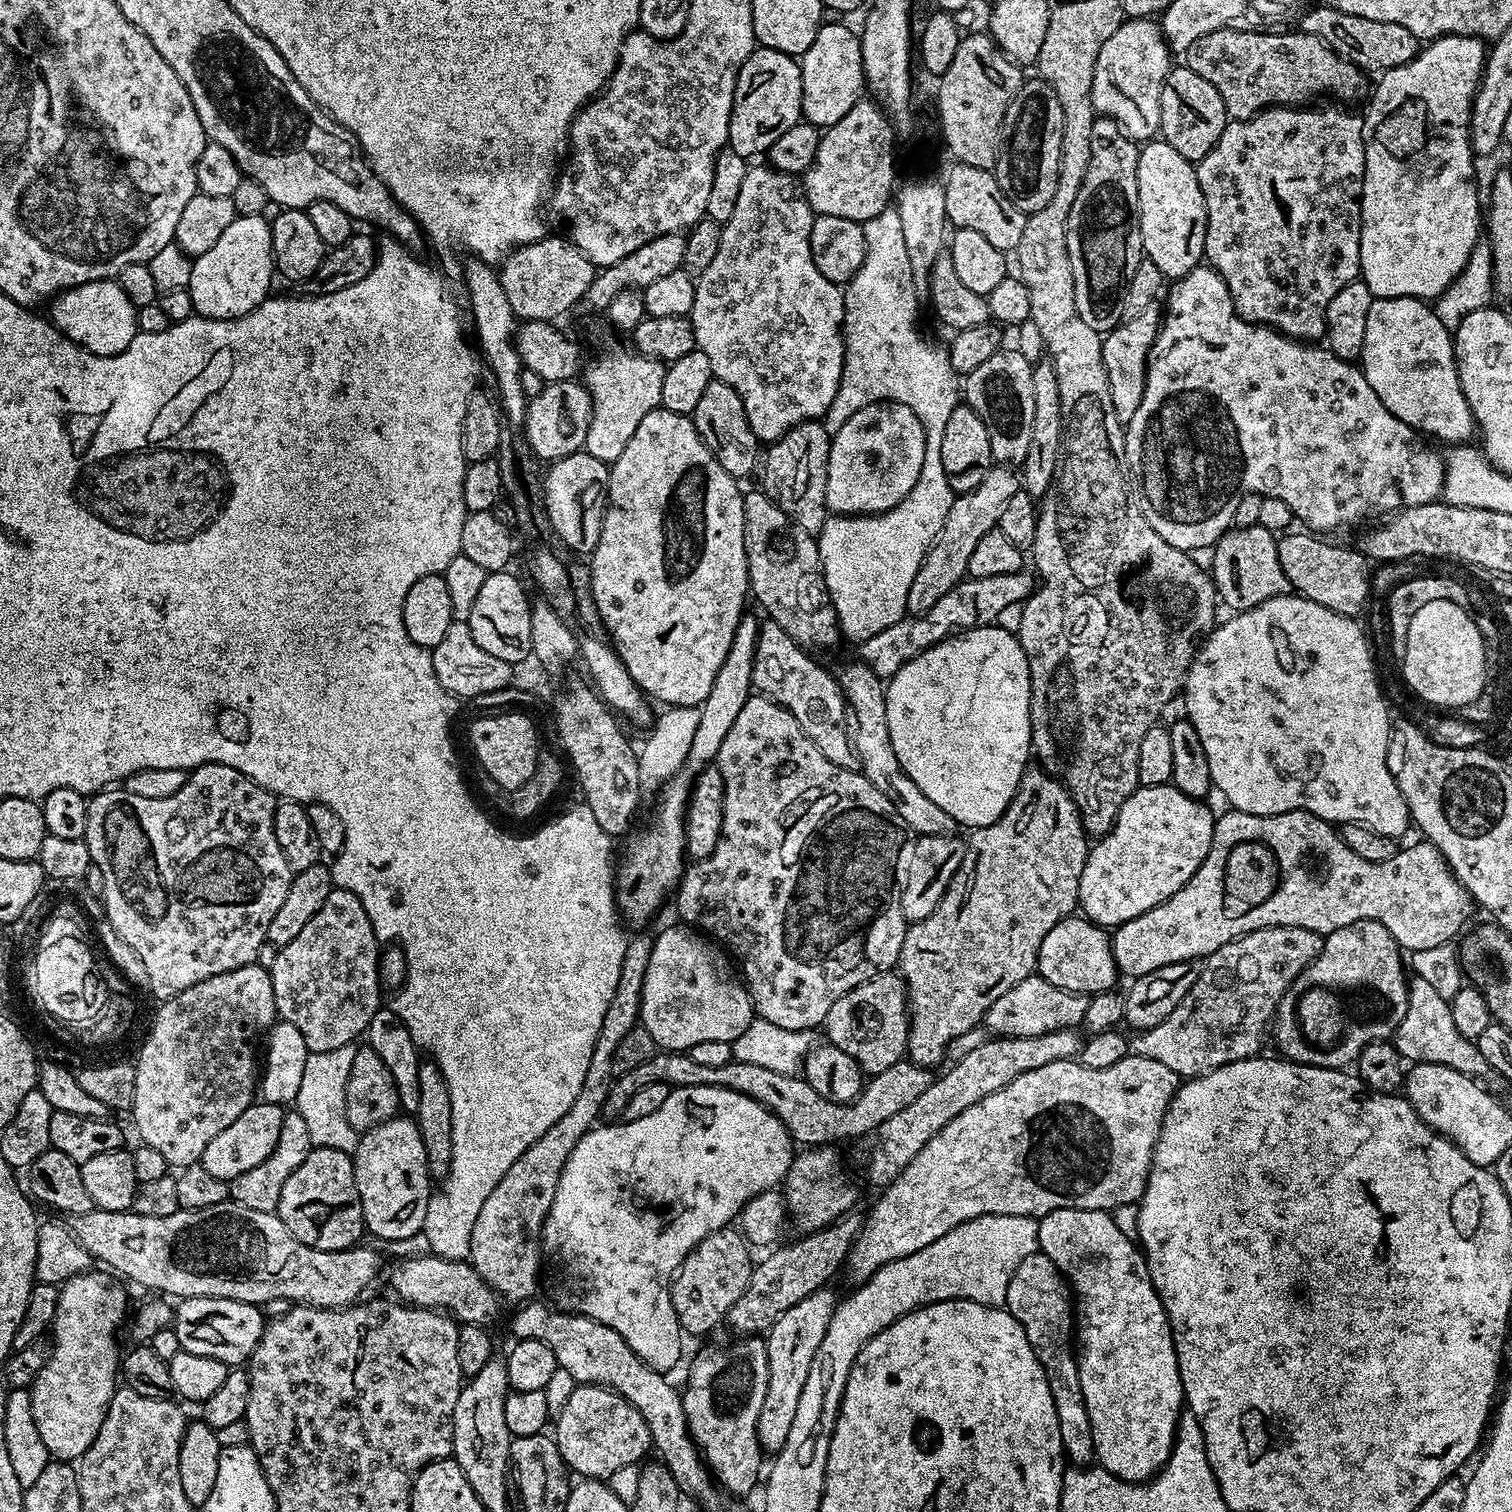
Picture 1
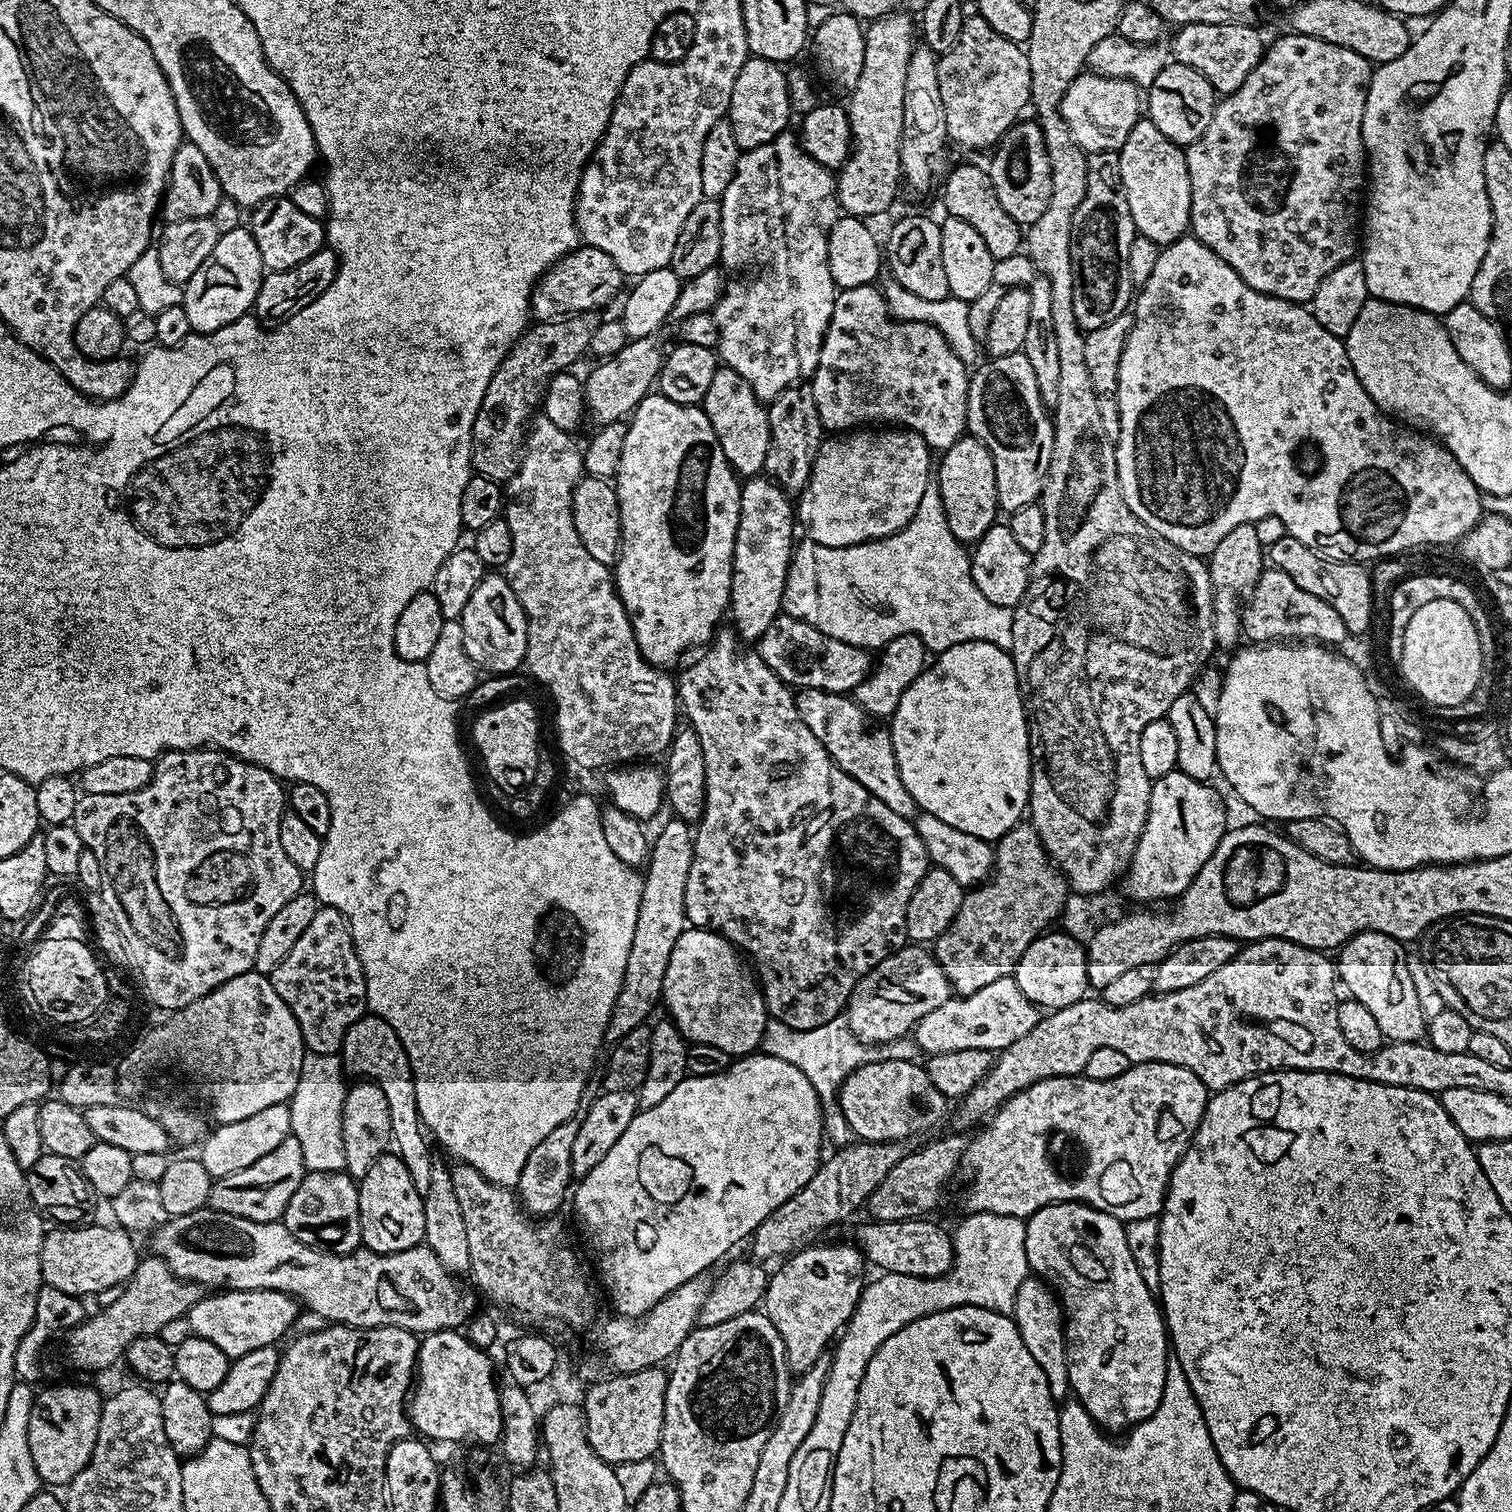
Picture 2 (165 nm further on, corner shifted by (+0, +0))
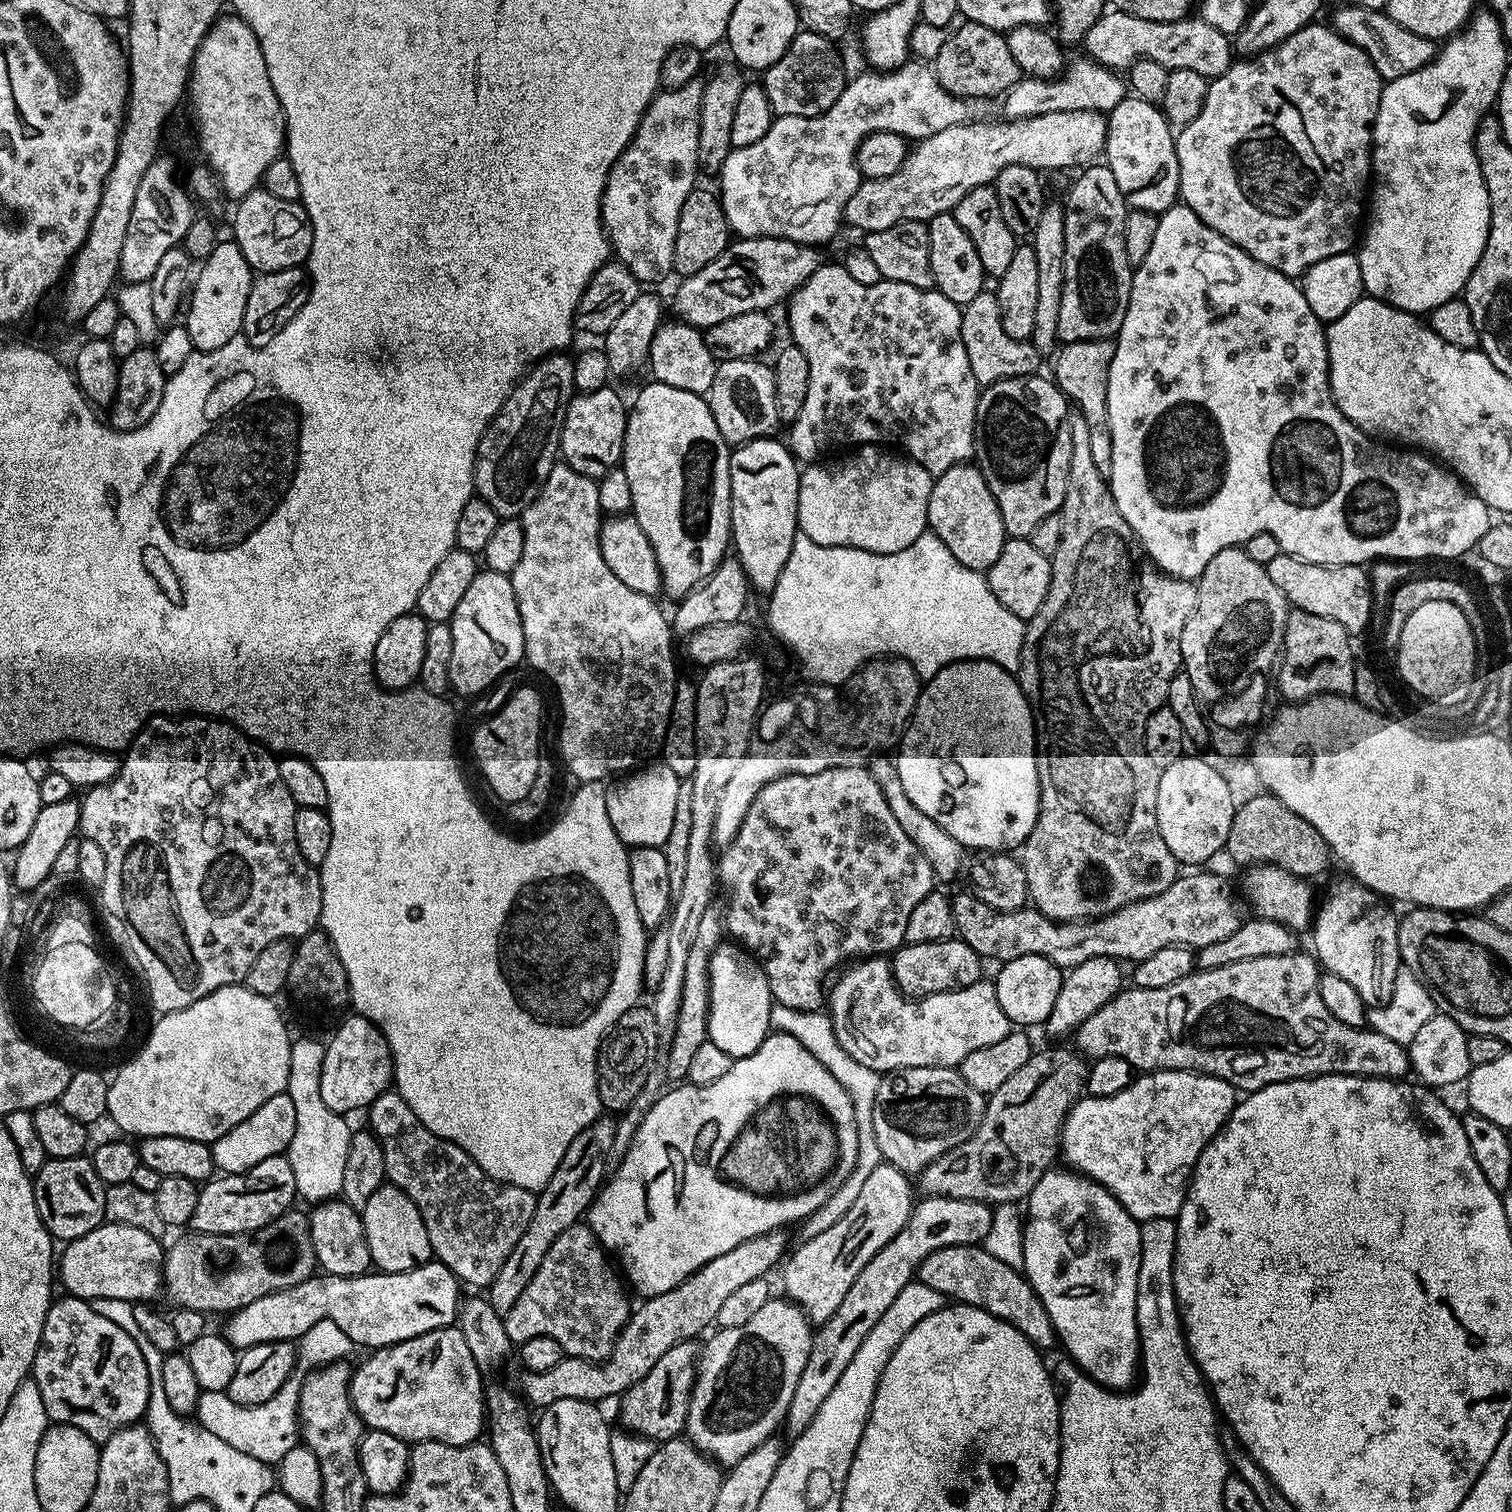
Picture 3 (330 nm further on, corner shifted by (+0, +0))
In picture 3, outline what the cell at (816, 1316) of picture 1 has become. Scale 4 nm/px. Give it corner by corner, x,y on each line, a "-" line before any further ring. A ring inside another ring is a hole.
880,1163
863,1183
862,1191
846,1216
838,1218
838,1222
822,1230
822,1234
807,1237
804,1245
787,1257
783,1265
783,1295
798,1305
813,1325
828,1321
830,1314
838,1310
842,1298
846,1298
850,1286
854,1286
854,1278
862,1274
862,1266
906,1226
914,1203
914,1184
908,1180
911,1180
909,1173
898,1170
893,1164

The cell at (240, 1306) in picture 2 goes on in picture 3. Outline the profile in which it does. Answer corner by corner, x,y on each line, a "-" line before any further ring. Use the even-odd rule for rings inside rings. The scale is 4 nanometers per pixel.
433,1258
426,1264
420,1264
414,1270
405,1272
381,1272
369,1270
363,1276
329,1276
314,1274
306,1282
298,1282
298,1286
290,1286
286,1290
278,1290
274,1294
266,1294
266,1298
257,1298
250,1306
242,1306
227,1317
222,1328
222,1335
229,1340
233,1348
243,1350
250,1346
258,1346
262,1342
278,1342
279,1340
299,1341
316,1322
329,1319
338,1324
343,1333
348,1334
353,1345
360,1344
367,1350
390,1348
393,1344
418,1338
430,1330
451,1328
457,1323
462,1303
462,1285
456,1275
446,1265

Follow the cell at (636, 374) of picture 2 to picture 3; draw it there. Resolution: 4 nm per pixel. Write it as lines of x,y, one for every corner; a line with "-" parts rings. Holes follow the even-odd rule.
754,236
754,237
741,237
731,241
728,245
727,250
723,251
722,254
710,262
707,266
702,266
702,270
698,270
698,274
693,276
683,277
679,281
680,285
676,288
676,297
672,300
672,308
675,315
678,317
681,324
689,324
695,328
706,330
710,326
714,326
714,322
723,322
725,318
734,318
738,314
750,314
751,312
768,312
772,310
775,304
783,305
793,293
797,291
810,278
810,274
814,274
815,270
818,270
821,264
825,263
826,256
823,256
821,249
819,247
813,246
811,244
799,244
793,240
782,239
781,236

